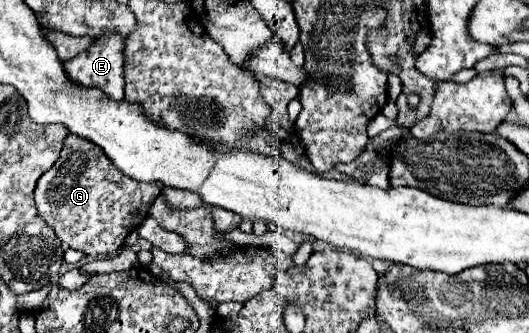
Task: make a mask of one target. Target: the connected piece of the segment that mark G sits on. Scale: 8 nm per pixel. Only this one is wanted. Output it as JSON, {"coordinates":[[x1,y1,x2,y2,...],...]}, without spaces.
{"coordinates":[[70,133,64,139,64,147,60,151,58,161,38,179,34,201,40,217,56,231,56,235,66,247,82,251,84,255,114,255,124,245,128,233,138,229,148,217,148,209,152,201,160,195,160,191,162,185,140,185,138,181,126,175,122,175,120,183,116,185,116,167,108,161,108,157,104,157,100,147]]}

